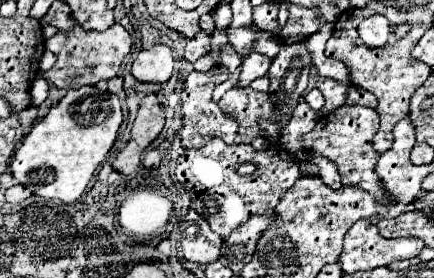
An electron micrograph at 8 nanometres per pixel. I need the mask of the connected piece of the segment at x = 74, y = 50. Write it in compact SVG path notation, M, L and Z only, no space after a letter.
M75 24L73 32L57 32L45 42L45 48L57 56L57 62L49 70L41 72L41 76L55 88L65 90L81 88L85 84L95 86L99 80L109 80L117 76L125 56L131 52L131 46L131 36L121 24L113 24L113 28L107 28L105 32L85 32L79 24Z

